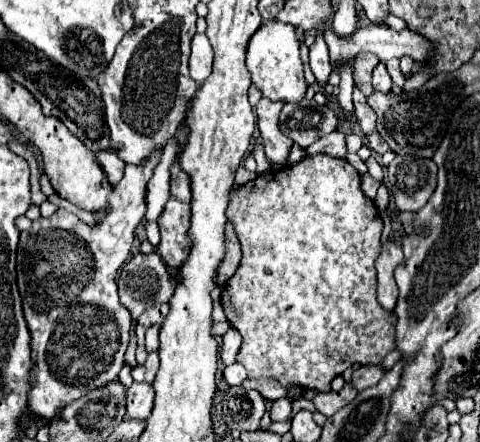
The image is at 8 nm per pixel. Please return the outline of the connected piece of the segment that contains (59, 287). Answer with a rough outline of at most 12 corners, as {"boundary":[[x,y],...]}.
{"boundary":[[161,150],[95,226],[57,210],[17,246],[29,408],[45,422],[123,368],[117,276]]}

